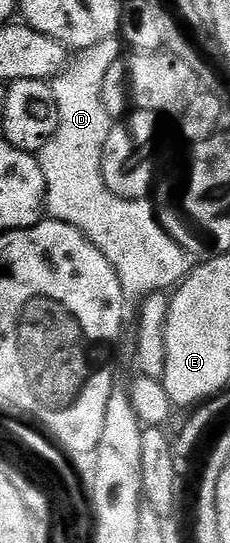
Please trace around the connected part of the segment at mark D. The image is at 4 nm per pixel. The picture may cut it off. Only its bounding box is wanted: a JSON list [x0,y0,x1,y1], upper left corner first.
[38,38,194,300]

